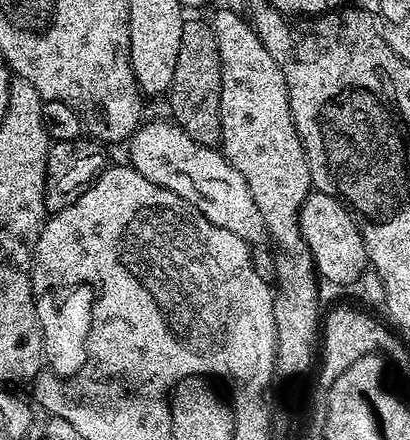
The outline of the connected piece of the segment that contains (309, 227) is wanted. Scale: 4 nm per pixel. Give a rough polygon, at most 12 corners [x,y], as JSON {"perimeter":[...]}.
{"perimeter":[[315,191],[300,230],[325,282],[349,287],[369,268],[357,218]]}

